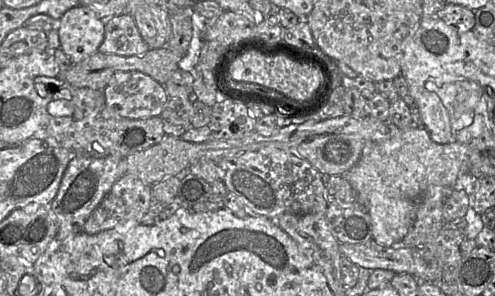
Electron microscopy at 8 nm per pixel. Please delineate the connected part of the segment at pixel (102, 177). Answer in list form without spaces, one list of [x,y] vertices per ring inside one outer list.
[[[85,155],[73,156],[63,174],[58,193],[50,203],[57,222],[55,238],[62,241],[72,235],[83,232],[83,226],[88,216],[101,203],[114,183],[126,172],[126,158],[114,156],[103,158]]]

